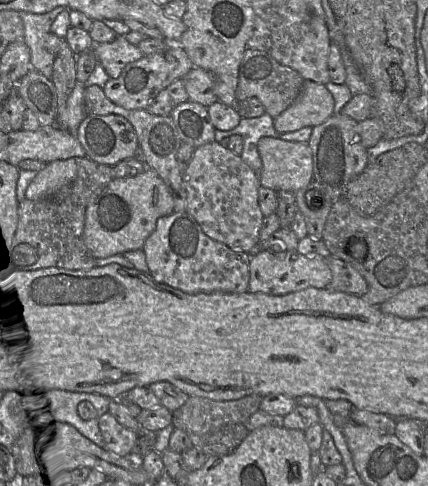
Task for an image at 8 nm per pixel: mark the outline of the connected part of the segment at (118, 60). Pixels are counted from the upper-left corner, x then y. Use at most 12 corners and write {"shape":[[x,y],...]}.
{"shape":[[118,35],[94,44],[97,61],[111,79],[144,56],[137,45]]}

